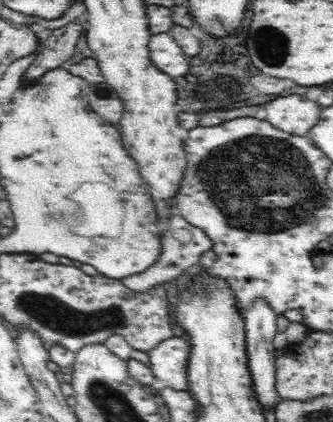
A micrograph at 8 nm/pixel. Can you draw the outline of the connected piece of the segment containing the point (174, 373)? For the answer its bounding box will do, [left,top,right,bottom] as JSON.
[145,336,186,389]

